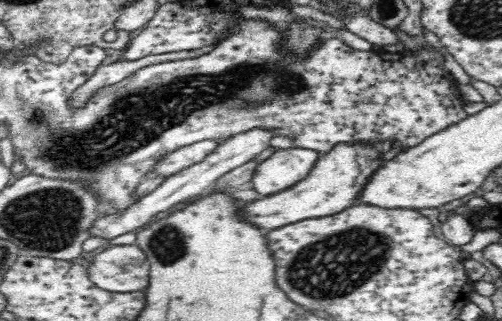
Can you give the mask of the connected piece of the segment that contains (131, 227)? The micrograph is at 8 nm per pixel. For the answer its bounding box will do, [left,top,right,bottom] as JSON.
[88,129,273,241]

